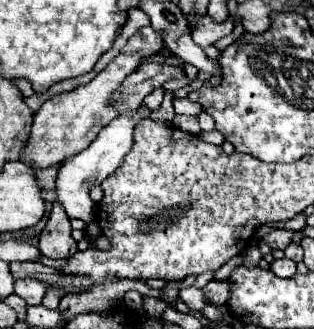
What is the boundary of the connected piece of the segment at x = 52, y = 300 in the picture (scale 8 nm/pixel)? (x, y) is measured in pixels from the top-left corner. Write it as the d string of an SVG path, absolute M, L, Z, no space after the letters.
M48 287L42 305L55 310L59 307L61 298L64 296L64 291L55 287Z

